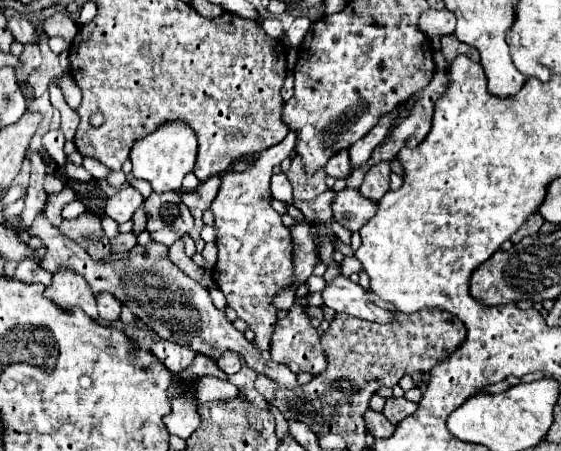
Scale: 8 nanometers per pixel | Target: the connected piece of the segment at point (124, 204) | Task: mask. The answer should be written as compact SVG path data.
M124 185L114 197L108 199L104 213L112 219L116 219L118 223L124 223L128 219L132 219L134 211L138 209L138 205L144 201L144 197L132 187L132 185Z

